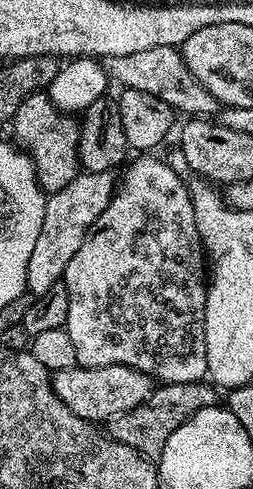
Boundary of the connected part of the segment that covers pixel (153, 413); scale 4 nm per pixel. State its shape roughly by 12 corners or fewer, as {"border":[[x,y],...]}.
{"border":[[197,380],[162,384],[114,417],[108,435],[157,458],[219,389]]}

